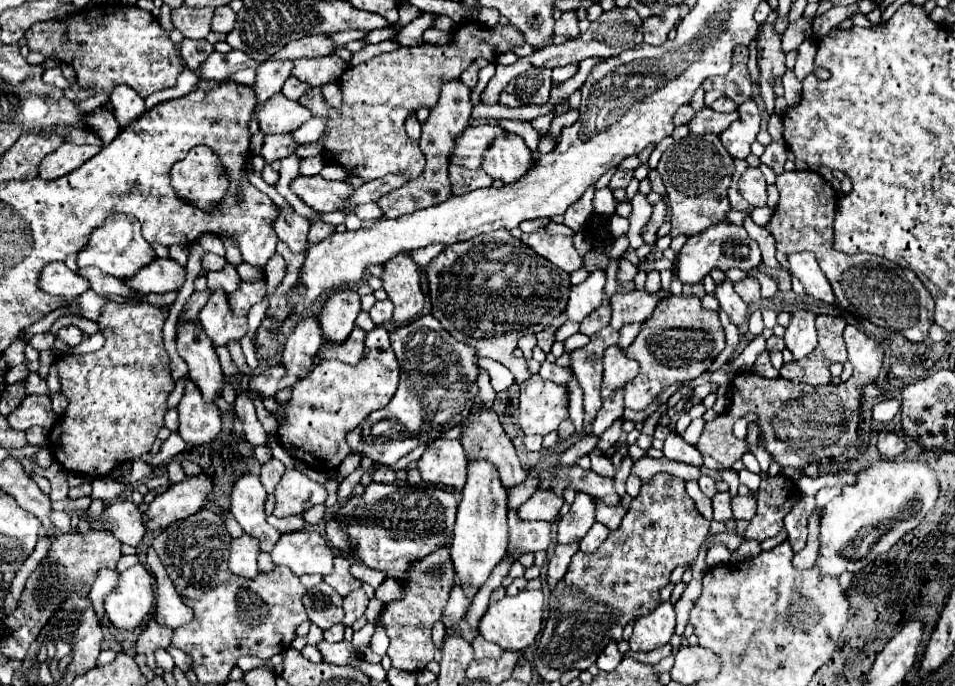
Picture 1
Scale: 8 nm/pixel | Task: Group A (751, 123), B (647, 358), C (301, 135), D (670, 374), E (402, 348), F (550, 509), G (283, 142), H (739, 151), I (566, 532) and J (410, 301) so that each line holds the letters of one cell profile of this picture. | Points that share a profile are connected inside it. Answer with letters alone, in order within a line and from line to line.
A H
B D
C
E
F
G
I
J

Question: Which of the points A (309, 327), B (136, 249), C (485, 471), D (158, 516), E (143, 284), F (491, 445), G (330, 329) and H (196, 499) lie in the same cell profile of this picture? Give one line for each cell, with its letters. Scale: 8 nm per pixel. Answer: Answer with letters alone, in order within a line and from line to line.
A
B
C
D H
E
F
G

